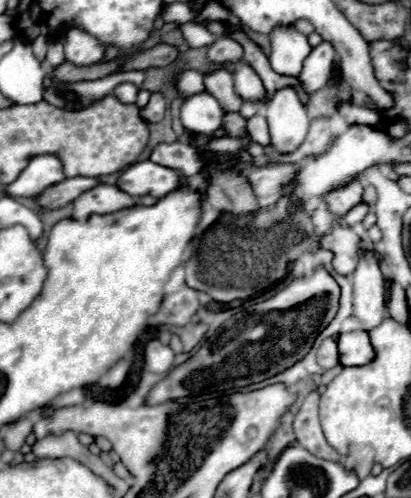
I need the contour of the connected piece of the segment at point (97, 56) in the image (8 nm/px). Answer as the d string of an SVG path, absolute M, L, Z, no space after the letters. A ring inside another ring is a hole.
M68 29L68 33L64 33L64 37L58 39L64 45L66 61L76 65L94 65L102 59L106 51L100 49L100 45L96 45L96 41L88 37L88 33L76 33L76 29Z

